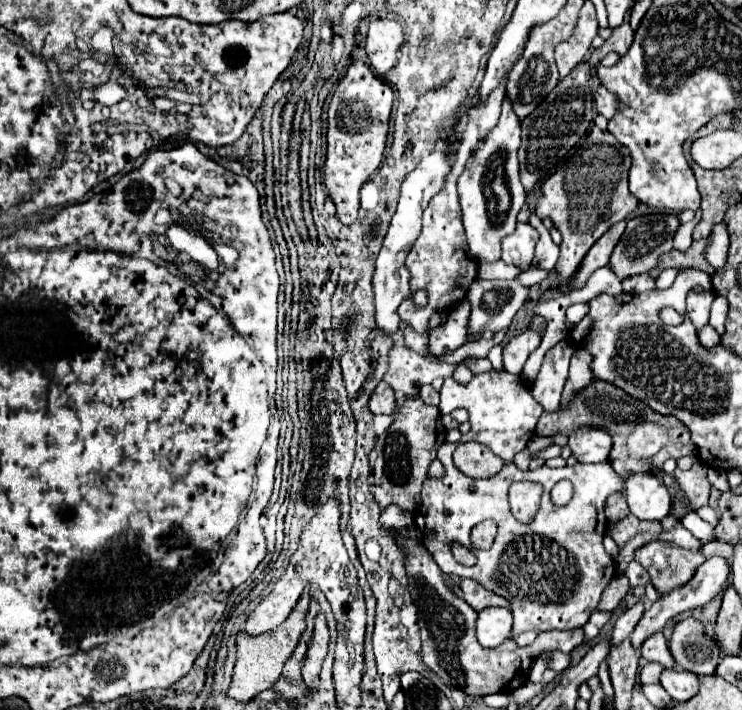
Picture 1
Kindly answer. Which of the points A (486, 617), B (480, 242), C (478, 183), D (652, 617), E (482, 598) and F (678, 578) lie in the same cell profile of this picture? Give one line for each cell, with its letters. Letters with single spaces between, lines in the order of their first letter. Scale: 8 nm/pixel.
A
B C
D
E
F

